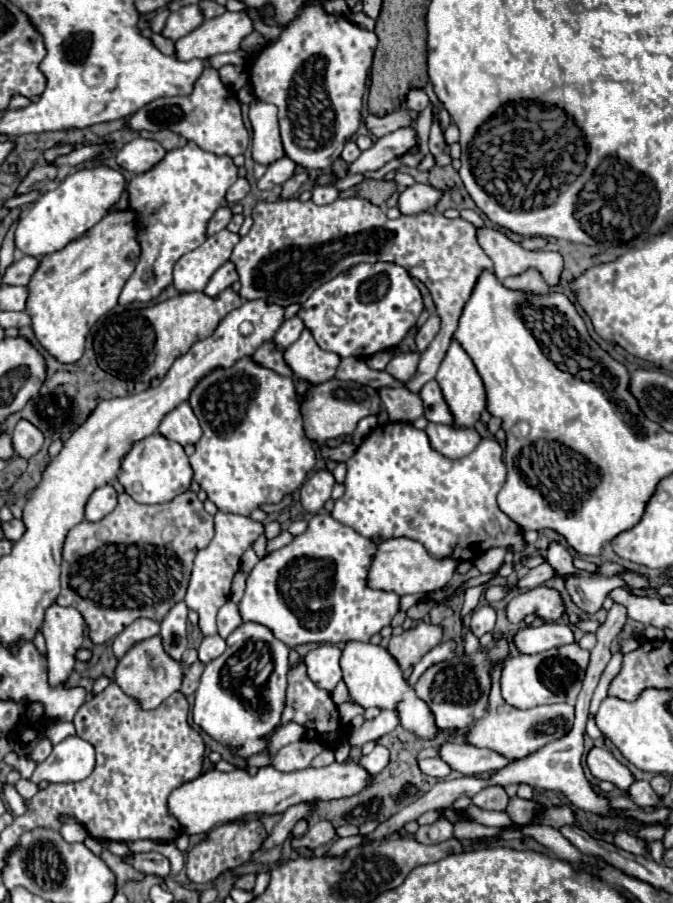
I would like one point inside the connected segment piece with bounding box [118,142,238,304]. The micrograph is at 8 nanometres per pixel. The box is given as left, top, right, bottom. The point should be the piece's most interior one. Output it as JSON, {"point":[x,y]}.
{"point":[176,198]}

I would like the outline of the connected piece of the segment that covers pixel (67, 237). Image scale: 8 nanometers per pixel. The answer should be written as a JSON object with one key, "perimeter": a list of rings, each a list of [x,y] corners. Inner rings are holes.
{"perimeter":[[[96,166],[78,170],[52,192],[42,194],[30,210],[26,210],[16,226],[16,248],[28,256],[40,258],[44,254],[62,250],[68,242],[80,238],[92,226],[96,226],[106,212],[120,200],[124,190],[124,176],[118,170]]]}

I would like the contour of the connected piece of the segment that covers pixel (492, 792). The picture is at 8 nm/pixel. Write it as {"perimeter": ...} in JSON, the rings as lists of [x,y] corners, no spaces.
{"perimeter":[[[488,786],[484,790],[480,790],[474,798],[472,804],[484,808],[484,810],[504,810],[508,804],[508,796],[504,792],[504,788],[500,786]]]}

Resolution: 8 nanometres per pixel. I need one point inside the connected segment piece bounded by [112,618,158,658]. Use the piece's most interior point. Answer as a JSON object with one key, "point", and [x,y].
{"point":[143,628]}

